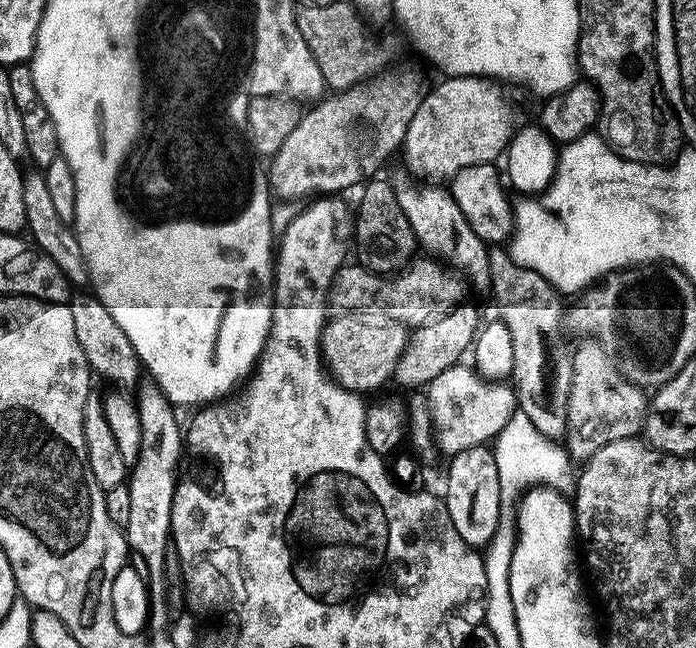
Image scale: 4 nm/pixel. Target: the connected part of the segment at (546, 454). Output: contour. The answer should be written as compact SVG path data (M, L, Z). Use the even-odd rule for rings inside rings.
M516 410L509 418L505 428L494 439L493 452L495 464L499 467L501 493L505 488L512 488L519 493L537 486L553 488L562 494L571 491L572 482L568 480L570 458L567 451L534 430L534 422L530 422L524 412Z

